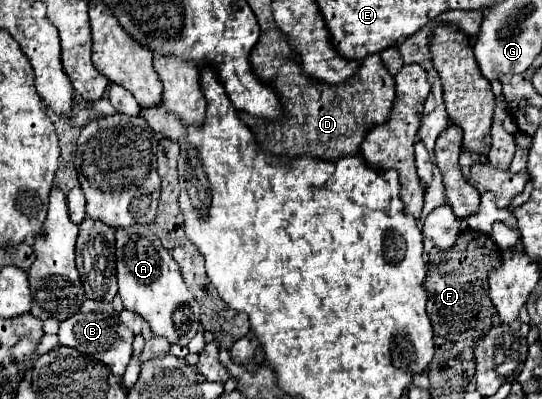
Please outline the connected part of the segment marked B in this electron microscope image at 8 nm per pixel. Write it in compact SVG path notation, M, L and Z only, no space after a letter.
M85 300L81 304L81 308L77 310L77 314L73 314L71 318L67 318L59 324L57 336L59 336L59 344L75 348L93 358L99 358L103 364L111 366L117 376L125 374L125 368L127 368L127 364L131 360L131 352L133 352L133 346L131 346L133 334L131 334L131 330L127 330L127 326L123 326L123 322L119 322L119 314L113 310L113 306L109 302Z

